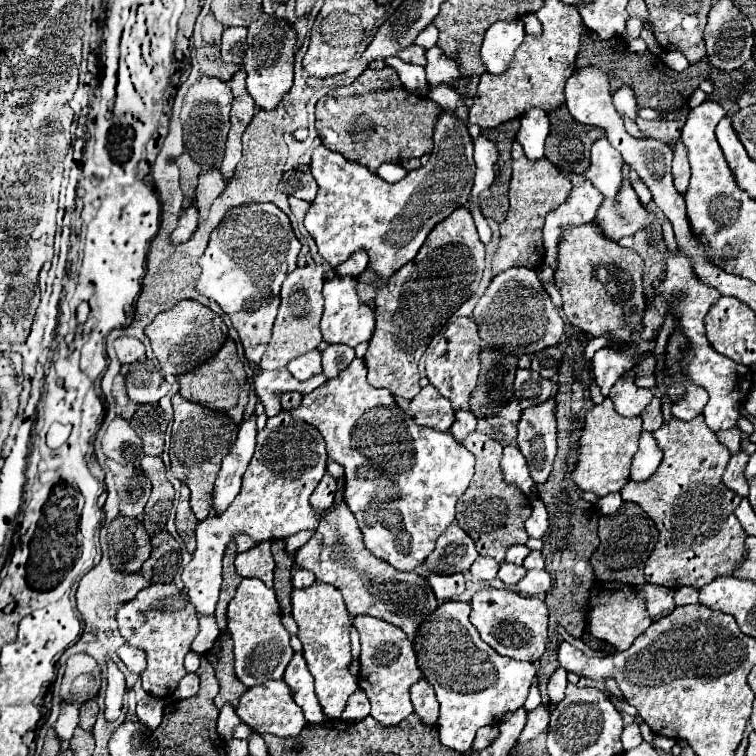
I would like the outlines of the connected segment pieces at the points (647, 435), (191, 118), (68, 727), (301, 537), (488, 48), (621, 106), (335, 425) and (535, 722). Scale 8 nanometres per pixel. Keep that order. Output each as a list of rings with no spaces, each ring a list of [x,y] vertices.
[[[645,432],[641,434],[641,440],[639,440],[639,450],[633,458],[633,464],[631,464],[631,480],[649,480],[651,474],[655,474],[661,458],[663,458],[663,452],[655,446],[655,438],[651,432]]]
[[[201,76],[187,92],[183,110],[181,110],[181,122],[185,132],[185,150],[191,154],[191,158],[203,168],[219,168],[223,160],[225,150],[225,138],[229,132],[229,110],[231,110],[233,94],[227,82],[221,82],[219,78]]]
[[[63,702],[61,704],[61,714],[59,714],[59,720],[55,722],[55,732],[61,740],[71,740],[73,736],[73,730],[77,728],[79,724],[79,706],[77,704],[69,704],[69,702]]]
[[[305,530],[305,532],[297,532],[297,534],[293,534],[293,536],[287,536],[283,542],[285,542],[285,550],[289,552],[289,554],[297,554],[297,550],[313,536],[313,532],[315,530]]]
[[[523,20],[493,24],[487,30],[483,46],[481,46],[481,58],[487,66],[487,72],[503,74],[509,62],[513,60],[515,50],[521,46],[523,38],[525,38]]]
[[[621,86],[613,94],[613,104],[615,104],[615,110],[621,116],[629,116],[631,120],[637,118],[637,104],[635,104],[635,98],[633,98],[633,90],[629,86]]]
[[[355,358],[337,378],[333,380],[327,380],[323,386],[315,388],[313,392],[305,394],[299,408],[291,410],[291,414],[297,418],[297,420],[305,420],[309,424],[313,424],[321,434],[323,434],[323,440],[327,444],[327,454],[331,460],[339,462],[343,468],[345,468],[345,502],[349,506],[349,510],[353,512],[353,516],[357,518],[357,524],[359,524],[359,530],[363,532],[363,540],[365,540],[365,546],[371,554],[375,554],[377,558],[389,562],[391,566],[395,566],[397,570],[415,570],[417,566],[421,566],[425,562],[425,558],[433,552],[435,548],[435,540],[439,538],[439,534],[443,534],[447,530],[447,526],[455,520],[455,506],[457,506],[457,500],[463,496],[463,492],[467,490],[469,486],[469,480],[473,476],[473,454],[453,438],[451,432],[437,432],[433,428],[423,428],[423,426],[417,426],[413,422],[411,416],[407,416],[395,402],[393,394],[389,390],[379,390],[379,388],[373,388],[369,382],[367,382],[367,368],[365,368],[365,362],[361,358]]]
[[[539,704],[535,710],[531,710],[527,724],[525,724],[525,730],[521,732],[521,738],[517,740],[517,744],[523,744],[523,742],[535,738],[537,734],[541,734],[549,726],[549,714],[551,714],[549,704]]]

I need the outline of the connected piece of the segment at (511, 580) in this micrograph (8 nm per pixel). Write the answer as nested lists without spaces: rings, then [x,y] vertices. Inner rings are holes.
[[[503,562],[501,568],[499,568],[499,578],[501,578],[507,586],[517,584],[525,574],[527,574],[527,570],[525,570],[523,566],[515,566],[515,564],[509,564],[509,562]]]

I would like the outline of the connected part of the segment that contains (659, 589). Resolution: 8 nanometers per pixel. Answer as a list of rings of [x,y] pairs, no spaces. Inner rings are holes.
[[[645,584],[643,588],[639,588],[639,594],[645,598],[647,610],[649,610],[649,614],[651,614],[655,620],[675,608],[673,592],[671,592],[669,588],[665,588],[665,586]]]

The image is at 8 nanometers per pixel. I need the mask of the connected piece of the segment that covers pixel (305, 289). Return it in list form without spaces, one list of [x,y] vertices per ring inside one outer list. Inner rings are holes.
[[[317,262],[297,266],[293,272],[287,274],[287,278],[281,286],[281,306],[279,306],[279,314],[275,318],[273,334],[271,334],[269,346],[263,354],[263,360],[259,364],[263,370],[285,368],[289,360],[319,346],[319,342],[323,340],[321,332],[319,332],[319,320],[323,314],[323,296],[321,296],[323,280],[325,280],[325,272],[323,272],[323,266]]]

